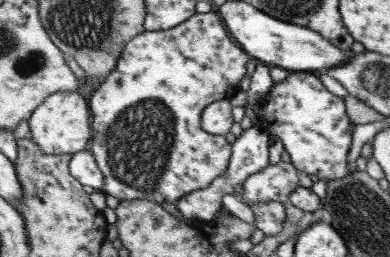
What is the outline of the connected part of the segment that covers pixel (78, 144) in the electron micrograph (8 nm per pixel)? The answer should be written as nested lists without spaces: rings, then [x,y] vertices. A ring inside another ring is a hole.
[[[65,91],[50,94],[28,118],[32,139],[45,154],[70,154],[85,150],[92,138],[90,113],[87,100],[78,91]]]

